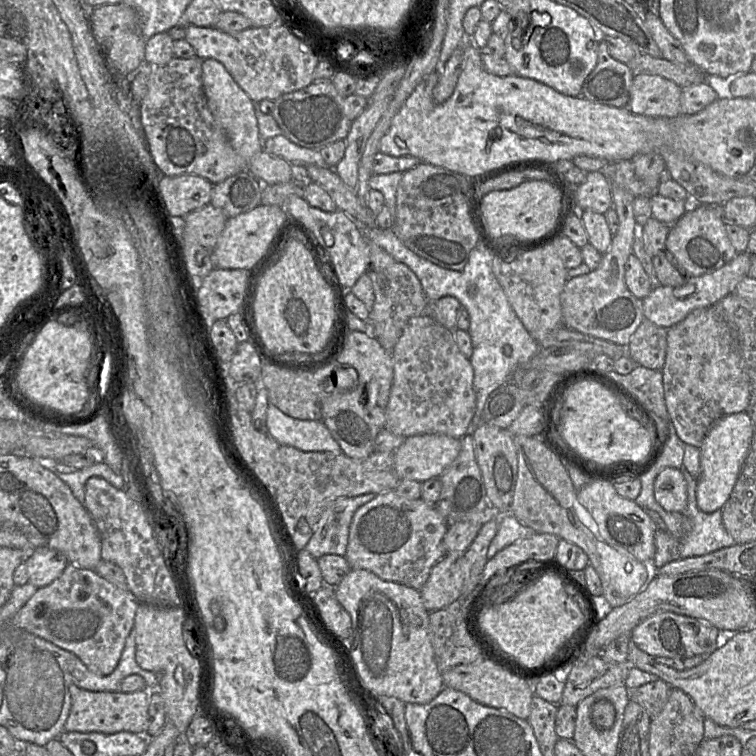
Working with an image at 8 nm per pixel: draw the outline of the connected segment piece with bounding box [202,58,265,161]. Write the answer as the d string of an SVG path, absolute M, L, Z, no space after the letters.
M204 59L202 63L202 82L206 102L214 118L222 126L234 150L245 160L250 160L264 148L259 136L254 101L236 83L224 65L213 59Z

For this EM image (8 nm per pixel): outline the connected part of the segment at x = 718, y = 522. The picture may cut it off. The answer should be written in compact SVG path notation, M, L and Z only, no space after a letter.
M683 465L679 469L687 482L687 507L685 509L685 517L689 520L687 534L679 540L680 559L706 555L722 548L735 545L735 540L723 525L722 509L718 509L712 513L701 511L696 500L697 478L693 478Z

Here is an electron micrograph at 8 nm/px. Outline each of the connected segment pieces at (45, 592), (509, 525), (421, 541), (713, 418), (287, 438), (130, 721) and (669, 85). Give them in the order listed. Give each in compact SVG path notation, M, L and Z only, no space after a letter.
M68 563L53 582L36 590L10 623L72 652L90 671L106 676L118 665L138 606L130 590L117 588L94 570Z
M511 513L497 514L495 519L498 522L498 530L489 545L487 551L488 560L515 541L531 538L537 533L534 529L521 524Z
M394 490L377 494L371 501L359 507L353 515L345 558L351 569L365 569L386 581L392 581L421 590L432 567L446 555L443 538L448 522L436 509L422 498L409 500Z
M715 305L694 310L667 329L667 351L661 372L671 425L686 444L701 448L705 436L719 419L746 411L751 404L751 378L741 368L741 356L737 351L735 336L729 324L716 311Z
M268 403L266 427L279 445L287 445L304 452L342 453L340 445L320 420L300 420Z
M76 685L69 687L71 709L64 725L65 732L100 732L113 734L121 731L141 733L148 729L148 707L150 690L124 692L93 692L81 689Z
M635 74L628 109L636 115L675 118L681 114L682 88L659 75Z

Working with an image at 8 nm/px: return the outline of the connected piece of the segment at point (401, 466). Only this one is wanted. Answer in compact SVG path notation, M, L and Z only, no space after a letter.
M421 434L407 437L394 451L394 467L400 480L423 483L439 478L457 458L461 439L445 434Z

